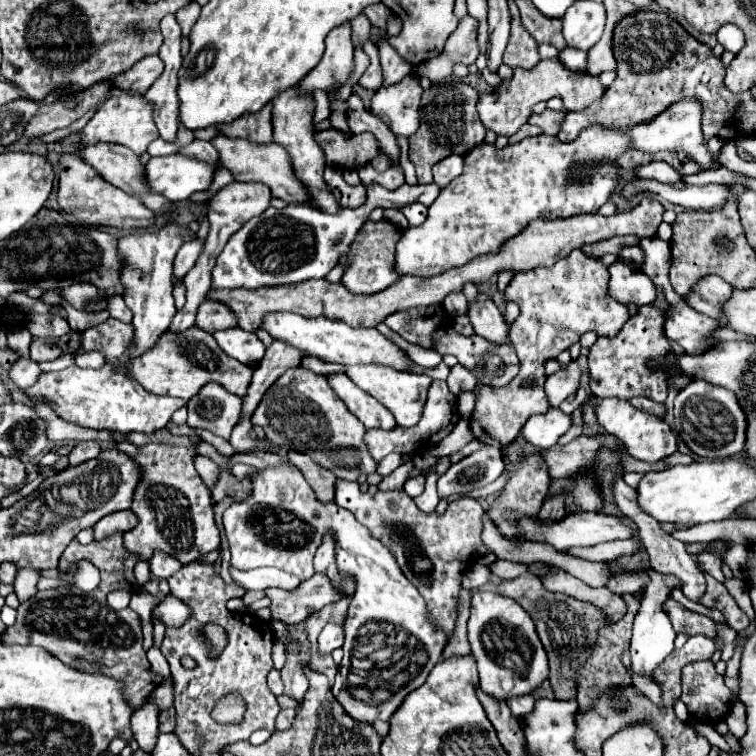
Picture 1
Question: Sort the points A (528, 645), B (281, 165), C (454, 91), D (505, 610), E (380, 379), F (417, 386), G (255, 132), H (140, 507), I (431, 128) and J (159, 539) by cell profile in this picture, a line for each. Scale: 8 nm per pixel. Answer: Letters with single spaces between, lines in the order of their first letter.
A D
B
C I
E F
G
H J

